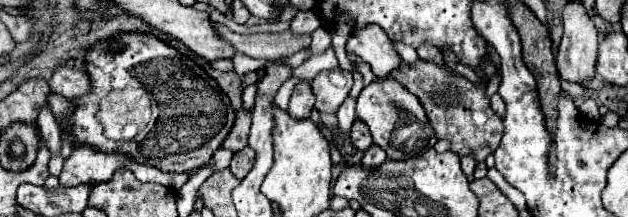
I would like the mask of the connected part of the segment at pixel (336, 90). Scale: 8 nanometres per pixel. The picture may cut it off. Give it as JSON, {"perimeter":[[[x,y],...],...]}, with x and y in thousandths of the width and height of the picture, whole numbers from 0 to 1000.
{"perimeter":[[[545,313],[516,323],[494,378],[494,406],[503,442],[503,507],[532,525],[561,406],[561,332]]]}

